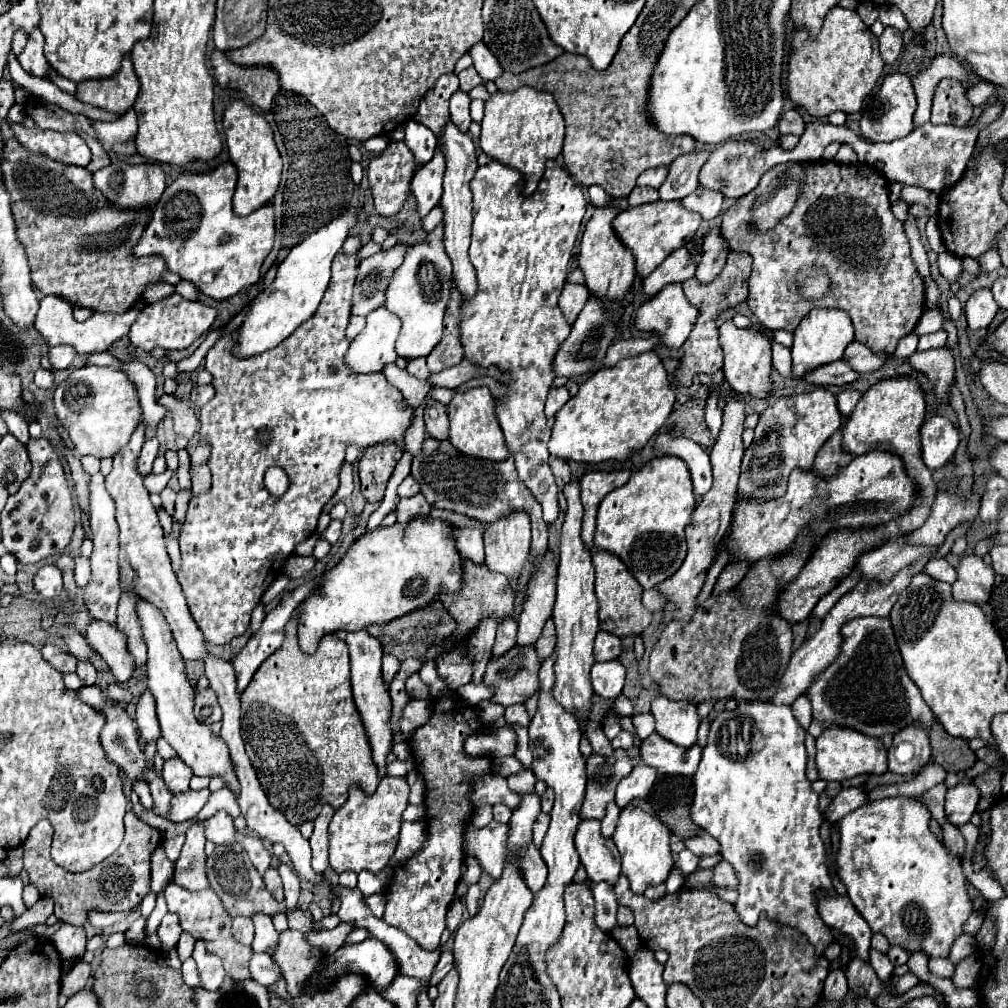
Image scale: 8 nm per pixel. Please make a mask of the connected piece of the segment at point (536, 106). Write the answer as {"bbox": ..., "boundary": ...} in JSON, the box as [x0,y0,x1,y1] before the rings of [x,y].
{"bbox":[481,87,565,197],"boundary":[[[521,87],[515,93],[499,91],[485,103],[485,117],[481,121],[481,147],[483,151],[509,167],[523,173],[523,195],[529,197],[545,171],[549,159],[557,159],[563,149],[565,121],[551,93],[533,87]]]}

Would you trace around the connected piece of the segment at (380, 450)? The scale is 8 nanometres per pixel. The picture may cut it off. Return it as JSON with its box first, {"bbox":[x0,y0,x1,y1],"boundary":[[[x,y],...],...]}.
{"bbox":[359,441,403,503],"boundary":[[[383,441],[381,445],[365,449],[359,461],[359,477],[361,477],[361,493],[369,503],[383,499],[387,481],[401,455],[403,455],[401,445],[393,441]]]}

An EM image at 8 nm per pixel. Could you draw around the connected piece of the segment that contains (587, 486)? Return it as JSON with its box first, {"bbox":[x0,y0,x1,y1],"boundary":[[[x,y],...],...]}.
{"bbox":[581,471,631,551],"boundary":[[[591,471],[591,473],[585,473],[581,477],[581,503],[583,503],[583,509],[585,509],[581,539],[583,539],[583,543],[589,551],[595,547],[593,545],[595,517],[597,517],[597,509],[599,509],[601,499],[607,493],[611,493],[613,489],[625,485],[629,475],[631,475],[629,471],[611,471],[611,473]]]}

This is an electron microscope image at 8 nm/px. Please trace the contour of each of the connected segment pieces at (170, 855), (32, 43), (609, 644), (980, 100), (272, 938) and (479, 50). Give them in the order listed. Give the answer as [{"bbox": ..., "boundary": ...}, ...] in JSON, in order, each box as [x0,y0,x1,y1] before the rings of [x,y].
[{"bbox":[165,833,185,859],"boundary":[[[185,833],[165,839],[165,855],[167,855],[167,859],[177,859],[179,857],[183,841],[185,841]]]},{"bbox":[17,29,49,77],"boundary":[[[33,29],[25,49],[21,51],[21,55],[17,57],[17,61],[21,63],[21,67],[37,77],[45,77],[45,71],[49,69],[49,63],[43,55],[43,35],[39,29]]]},{"bbox":[595,631,621,661],"boundary":[[[599,631],[597,633],[597,639],[595,639],[595,655],[597,655],[597,661],[611,661],[611,659],[617,659],[621,655],[621,639],[619,637],[613,637],[611,633],[605,633],[605,631]]]},{"bbox":[967,81,999,105],"boundary":[[[979,81],[979,83],[971,85],[969,91],[967,91],[967,95],[969,95],[969,101],[971,101],[973,105],[987,105],[987,103],[991,103],[993,99],[995,99],[995,101],[999,99],[997,87],[995,87],[993,83],[987,83],[987,81]]]},{"bbox":[253,913,279,955],"boundary":[[[255,913],[253,915],[253,923],[255,923],[253,951],[255,953],[267,953],[267,955],[271,955],[275,951],[275,947],[277,947],[277,941],[279,941],[279,933],[273,927],[271,917]]]},{"bbox":[471,43,503,81],"boundary":[[[483,43],[473,45],[471,55],[473,55],[473,67],[477,69],[477,73],[483,81],[495,81],[503,73],[499,61]]]}]

